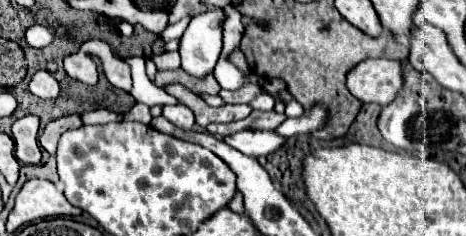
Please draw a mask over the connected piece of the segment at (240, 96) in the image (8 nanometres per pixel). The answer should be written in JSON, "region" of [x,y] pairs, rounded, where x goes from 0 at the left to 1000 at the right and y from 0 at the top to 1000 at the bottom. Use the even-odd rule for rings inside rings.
{"region":[[[524,352],[524,364],[511,386],[472,381],[472,411],[485,424],[485,436],[532,436],[549,411],[549,394],[558,386],[554,360],[545,352]]]}

